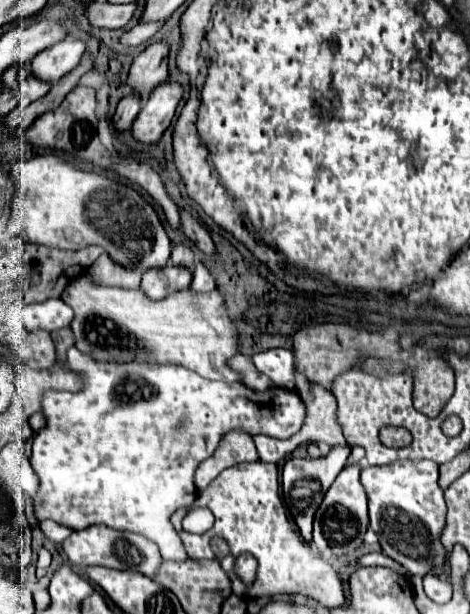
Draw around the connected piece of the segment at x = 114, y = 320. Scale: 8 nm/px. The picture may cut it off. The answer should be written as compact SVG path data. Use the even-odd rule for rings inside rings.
M78 276L66 286L62 300L74 310L70 324L76 338L74 346L94 360L164 362L190 368L208 380L236 382L236 374L226 366L226 360L236 352L236 328L228 318L228 308L218 288L210 294L192 294L186 288L154 302L140 288L110 288Z

